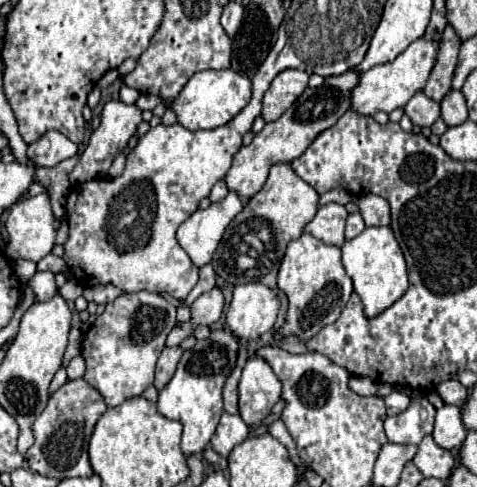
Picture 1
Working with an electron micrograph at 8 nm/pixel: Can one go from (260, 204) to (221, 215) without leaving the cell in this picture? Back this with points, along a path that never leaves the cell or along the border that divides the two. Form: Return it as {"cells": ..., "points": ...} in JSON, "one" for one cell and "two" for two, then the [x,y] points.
{"cells":"two","points":[[210,264],[213,255],[220,247],[220,242],[223,240],[227,227],[243,210],[245,201]]}

